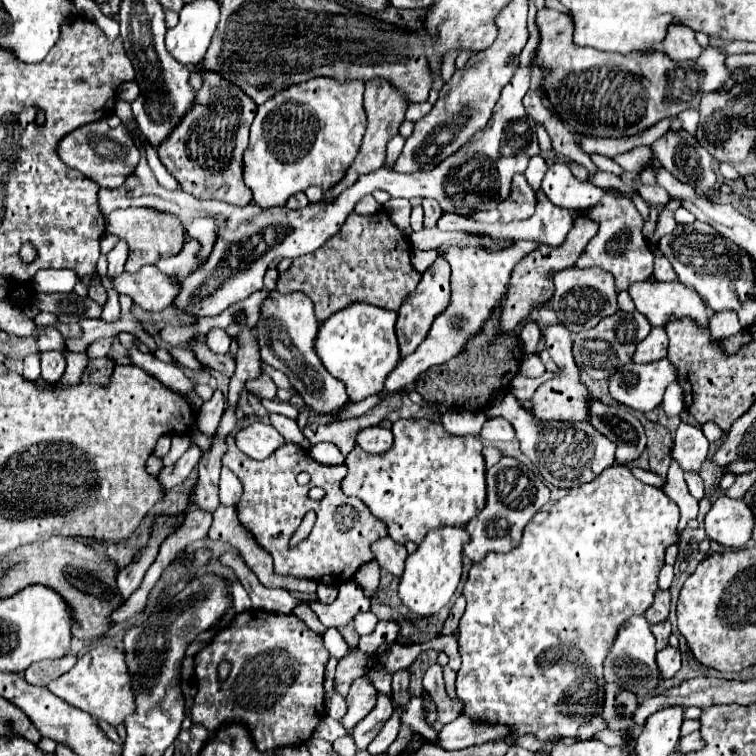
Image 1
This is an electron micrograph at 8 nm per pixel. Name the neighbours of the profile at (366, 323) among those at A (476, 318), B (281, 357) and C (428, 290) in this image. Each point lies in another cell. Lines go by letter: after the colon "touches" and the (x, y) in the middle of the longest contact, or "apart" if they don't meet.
A: touches (389, 373)
B: touches (325, 366)
C: touches (396, 335)

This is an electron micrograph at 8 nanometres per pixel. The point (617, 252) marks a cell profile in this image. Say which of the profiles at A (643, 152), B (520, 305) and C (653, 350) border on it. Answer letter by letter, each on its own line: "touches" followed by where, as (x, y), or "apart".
A: apart
B: touches (590, 239)
C: apart

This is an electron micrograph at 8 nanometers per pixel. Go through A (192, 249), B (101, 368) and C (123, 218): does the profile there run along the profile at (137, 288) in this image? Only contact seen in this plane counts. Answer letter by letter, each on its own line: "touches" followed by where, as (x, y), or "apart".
A: touches (165, 273)
B: apart
C: touches (140, 269)

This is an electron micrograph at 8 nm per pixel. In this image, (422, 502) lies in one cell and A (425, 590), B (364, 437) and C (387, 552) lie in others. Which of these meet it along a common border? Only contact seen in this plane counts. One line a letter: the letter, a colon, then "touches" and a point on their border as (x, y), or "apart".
A: touches (440, 527)
B: touches (378, 453)
C: touches (395, 541)

